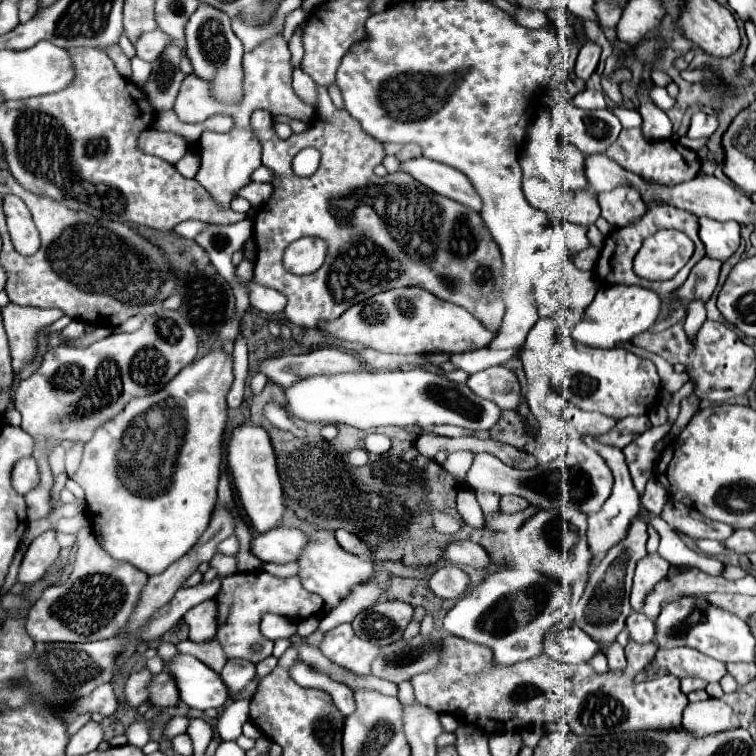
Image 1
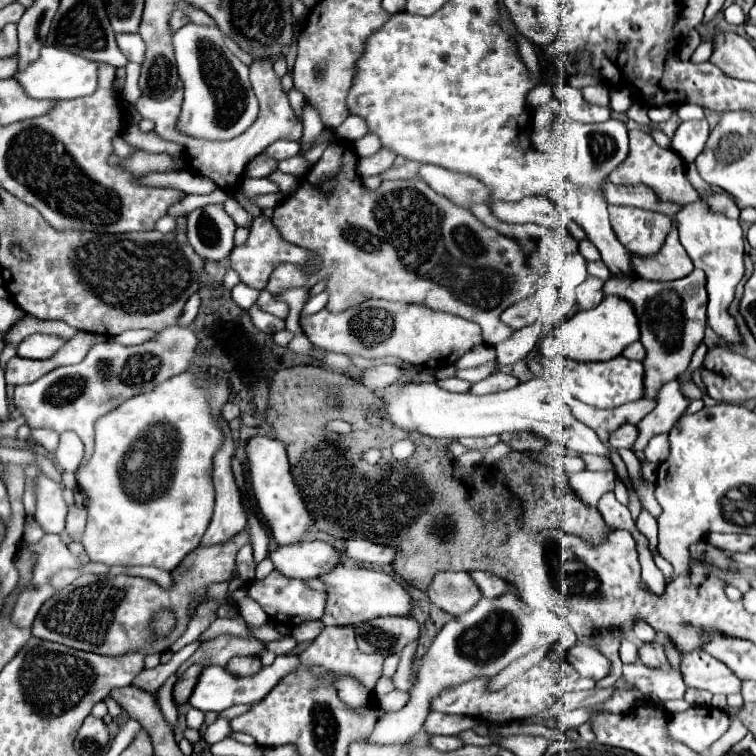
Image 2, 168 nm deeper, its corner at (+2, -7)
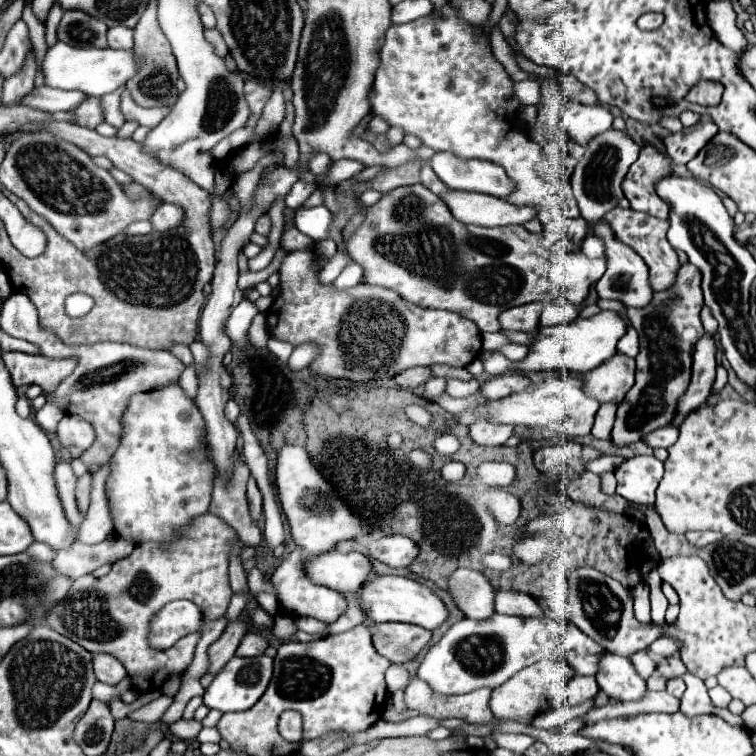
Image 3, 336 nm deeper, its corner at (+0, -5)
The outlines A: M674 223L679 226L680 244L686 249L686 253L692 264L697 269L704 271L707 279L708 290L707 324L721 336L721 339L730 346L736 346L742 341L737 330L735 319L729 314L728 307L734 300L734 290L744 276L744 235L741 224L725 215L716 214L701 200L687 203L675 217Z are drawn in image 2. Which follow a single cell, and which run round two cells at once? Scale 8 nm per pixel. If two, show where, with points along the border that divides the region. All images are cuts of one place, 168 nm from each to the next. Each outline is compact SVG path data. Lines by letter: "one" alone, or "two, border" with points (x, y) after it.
A: one

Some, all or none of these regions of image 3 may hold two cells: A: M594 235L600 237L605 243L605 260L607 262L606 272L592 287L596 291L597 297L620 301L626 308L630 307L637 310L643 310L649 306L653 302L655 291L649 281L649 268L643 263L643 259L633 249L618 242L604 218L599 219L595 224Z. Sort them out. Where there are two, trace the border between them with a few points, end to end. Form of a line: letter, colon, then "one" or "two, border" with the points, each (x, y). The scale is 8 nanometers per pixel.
A: one

